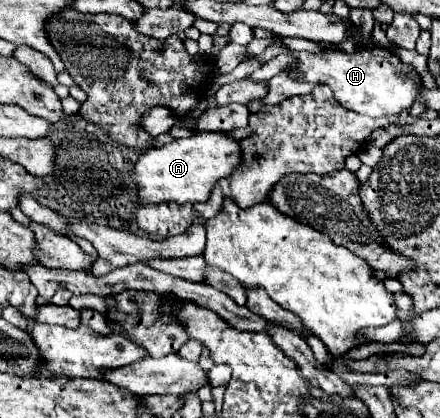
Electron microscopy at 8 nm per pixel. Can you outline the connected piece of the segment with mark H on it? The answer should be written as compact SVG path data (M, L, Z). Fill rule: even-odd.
M270 45L264 53L256 55L260 63L270 61L276 55L292 53L296 57L296 65L288 69L288 77L292 79L306 79L308 83L322 83L334 91L334 97L346 109L352 109L360 115L370 117L392 117L408 111L418 95L418 87L422 87L420 75L410 67L404 65L398 55L382 47L358 47L354 53L344 53L338 47L324 45L322 53L304 53L304 51L290 51L284 45Z

